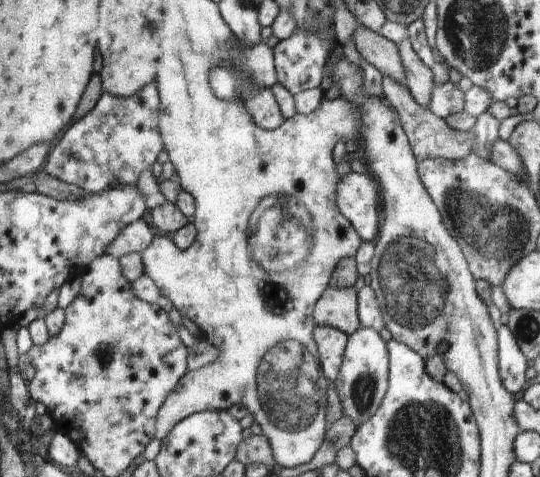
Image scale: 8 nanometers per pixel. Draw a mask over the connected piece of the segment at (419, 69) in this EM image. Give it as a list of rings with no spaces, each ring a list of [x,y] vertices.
[[[408,37],[404,40],[396,41],[396,43],[407,73],[405,85],[410,89],[418,104],[428,107],[428,101],[435,83],[432,70],[421,62],[419,56],[411,48],[411,42]]]

